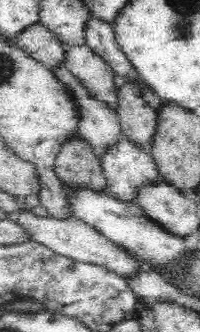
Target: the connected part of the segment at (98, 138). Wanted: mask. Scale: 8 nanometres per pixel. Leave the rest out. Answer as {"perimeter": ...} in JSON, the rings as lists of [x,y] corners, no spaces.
{"perimeter":[[[65,66],[54,68],[52,72],[68,87],[80,107],[79,138],[91,146],[91,152],[101,159],[110,146],[116,146],[125,138],[116,111],[110,110],[106,103],[90,97]]]}

